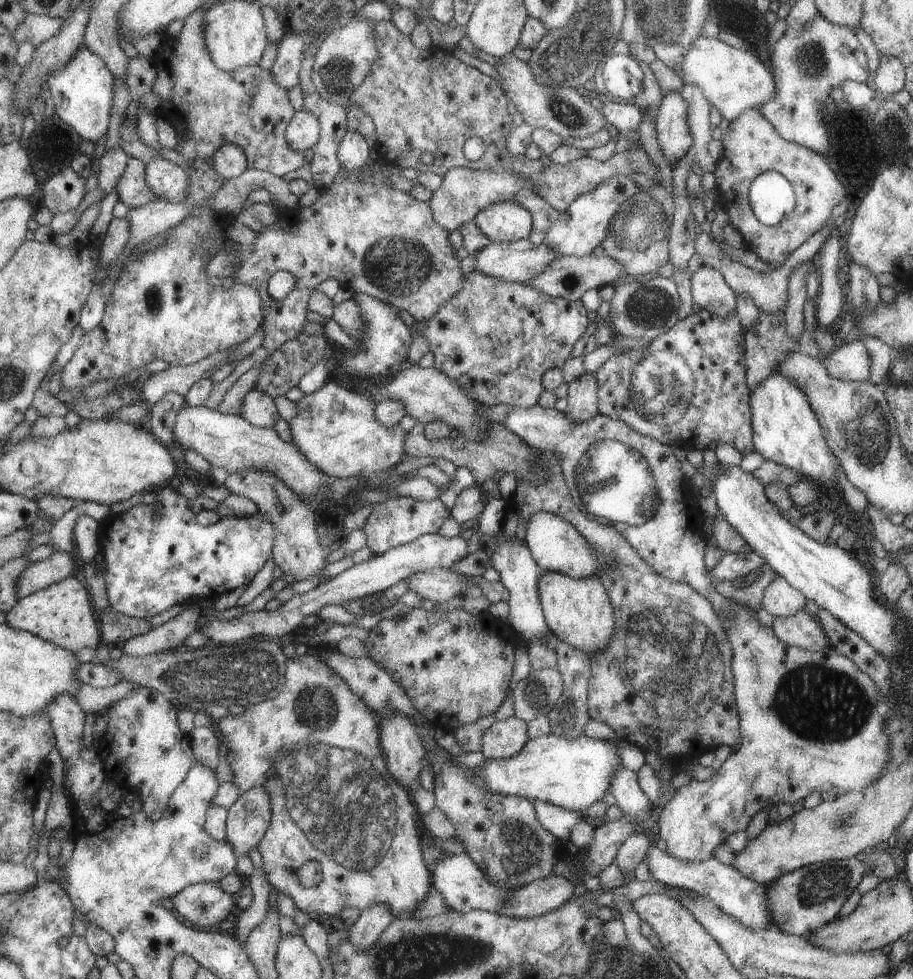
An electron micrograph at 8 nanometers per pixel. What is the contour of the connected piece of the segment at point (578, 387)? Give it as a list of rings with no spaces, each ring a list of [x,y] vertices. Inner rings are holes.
[[[582,374],[567,388],[567,407],[562,412],[571,423],[581,423],[598,412],[597,386],[593,374]]]

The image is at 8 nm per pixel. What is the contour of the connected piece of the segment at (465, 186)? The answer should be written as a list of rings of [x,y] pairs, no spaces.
[[[451,168],[442,178],[442,184],[432,192],[431,198],[427,204],[431,206],[432,216],[437,225],[441,226],[449,233],[459,229],[465,222],[474,219],[474,217],[486,207],[493,204],[505,203],[506,201],[515,202],[515,198],[522,191],[535,193],[540,186],[527,177],[521,177],[513,172],[504,171],[481,171],[467,168]]]

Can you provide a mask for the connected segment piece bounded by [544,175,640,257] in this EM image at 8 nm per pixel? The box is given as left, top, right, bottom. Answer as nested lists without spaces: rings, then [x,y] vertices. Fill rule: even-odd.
[[[617,176],[606,179],[594,190],[579,196],[571,205],[557,216],[544,236],[544,244],[549,249],[555,249],[557,255],[572,255],[581,257],[591,255],[593,249],[600,245],[608,232],[612,217],[616,215],[617,208],[631,196],[637,194],[640,188],[626,176]]]

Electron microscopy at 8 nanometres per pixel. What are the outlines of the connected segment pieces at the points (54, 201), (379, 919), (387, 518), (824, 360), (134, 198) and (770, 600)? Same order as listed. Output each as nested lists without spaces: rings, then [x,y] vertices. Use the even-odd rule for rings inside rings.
[[[72,167],[60,171],[41,186],[40,204],[45,205],[52,214],[67,213],[75,209],[77,202],[85,198],[85,183]]]
[[[377,904],[360,912],[357,922],[351,924],[346,940],[355,945],[356,950],[364,952],[381,935],[381,932],[392,922],[390,911]]]
[[[397,496],[385,500],[383,504],[374,505],[371,518],[363,526],[366,535],[366,547],[375,555],[389,551],[391,548],[402,546],[419,539],[426,533],[437,533],[440,525],[450,516],[443,502],[439,499],[417,501],[411,497]]]
[[[858,339],[847,344],[840,342],[827,355],[820,357],[821,365],[830,378],[841,381],[867,381],[870,361],[866,347]]]
[[[127,158],[127,166],[116,184],[119,200],[130,209],[155,201],[156,195],[144,180],[144,165],[141,160]]]
[[[778,575],[763,590],[760,608],[774,619],[789,617],[804,609],[806,599]]]

